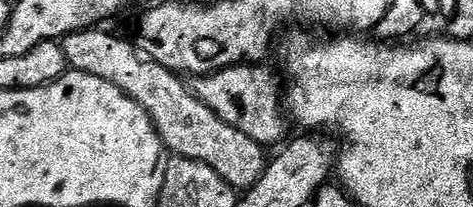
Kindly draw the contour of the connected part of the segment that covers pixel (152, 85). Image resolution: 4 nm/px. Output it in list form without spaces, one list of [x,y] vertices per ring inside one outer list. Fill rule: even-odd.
[[[90,27],[87,31],[77,31],[61,40],[67,68],[92,73],[92,77],[100,77],[116,85],[116,89],[135,99],[154,122],[162,138],[162,146],[171,156],[208,165],[220,173],[229,187],[253,187],[268,164],[268,155],[262,144],[252,141],[248,133],[240,133],[240,129],[232,129],[232,125],[220,121],[220,117],[216,117],[204,101],[197,99],[187,84],[186,87],[182,84],[185,82],[175,72],[155,59],[149,59],[131,40],[129,43],[110,31],[102,30],[106,29]]]

